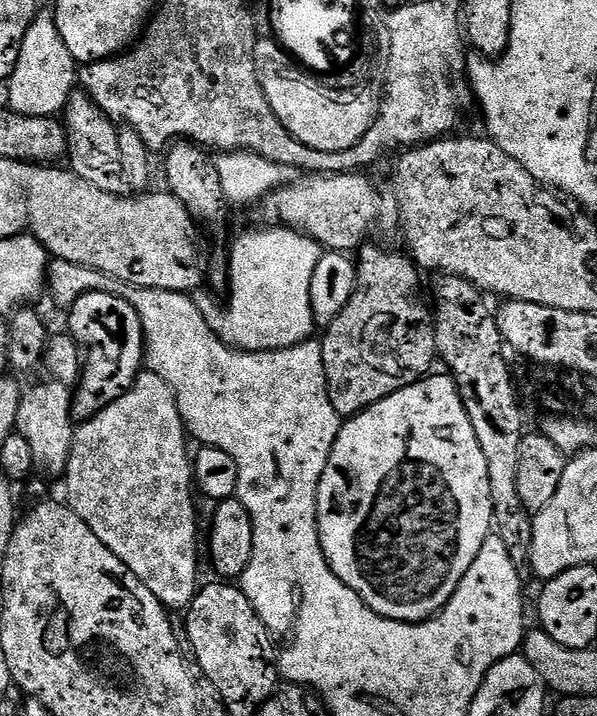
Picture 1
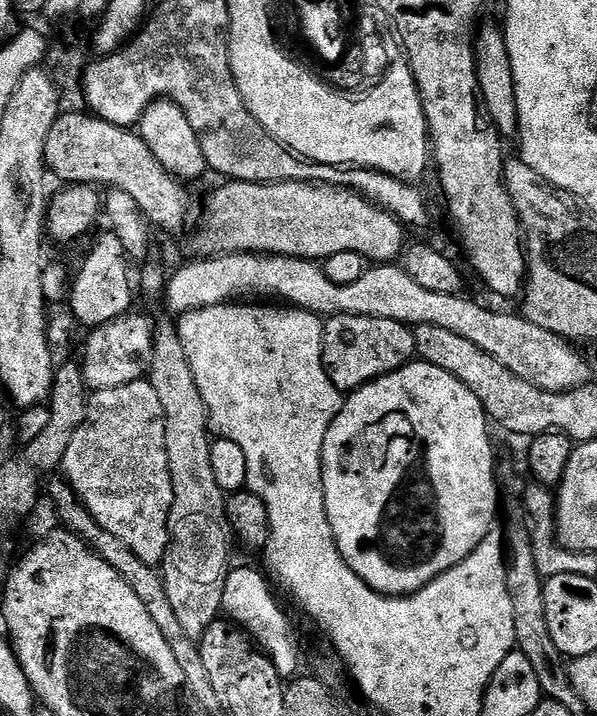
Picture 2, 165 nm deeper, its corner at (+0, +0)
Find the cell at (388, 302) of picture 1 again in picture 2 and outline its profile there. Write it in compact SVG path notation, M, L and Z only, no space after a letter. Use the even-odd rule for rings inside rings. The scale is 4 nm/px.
M354 314L329 316L323 321L322 362L330 382L341 394L351 394L364 384L382 378L416 356L413 329L386 318L366 318Z

